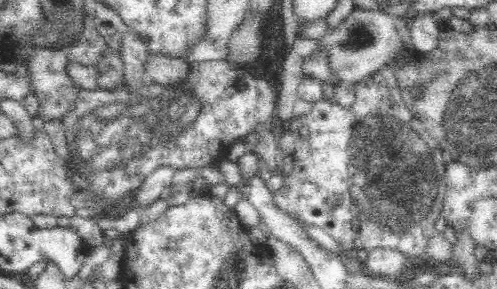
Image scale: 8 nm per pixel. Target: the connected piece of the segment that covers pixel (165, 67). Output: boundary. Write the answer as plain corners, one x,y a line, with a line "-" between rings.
150,53
143,64
144,75
153,82
169,84
186,74
188,64
177,57

